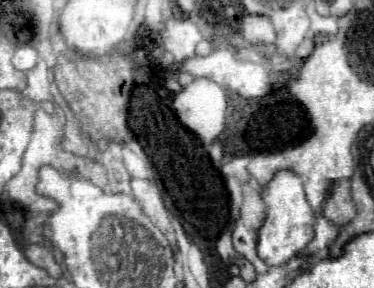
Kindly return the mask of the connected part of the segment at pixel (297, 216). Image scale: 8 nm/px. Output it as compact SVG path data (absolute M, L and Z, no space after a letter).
M278 170L274 178L264 186L262 200L268 210L264 224L258 228L256 252L268 266L282 266L290 258L298 256L314 238L314 230L312 230L314 214L312 208L308 206L302 180L298 174L292 174L292 170Z

